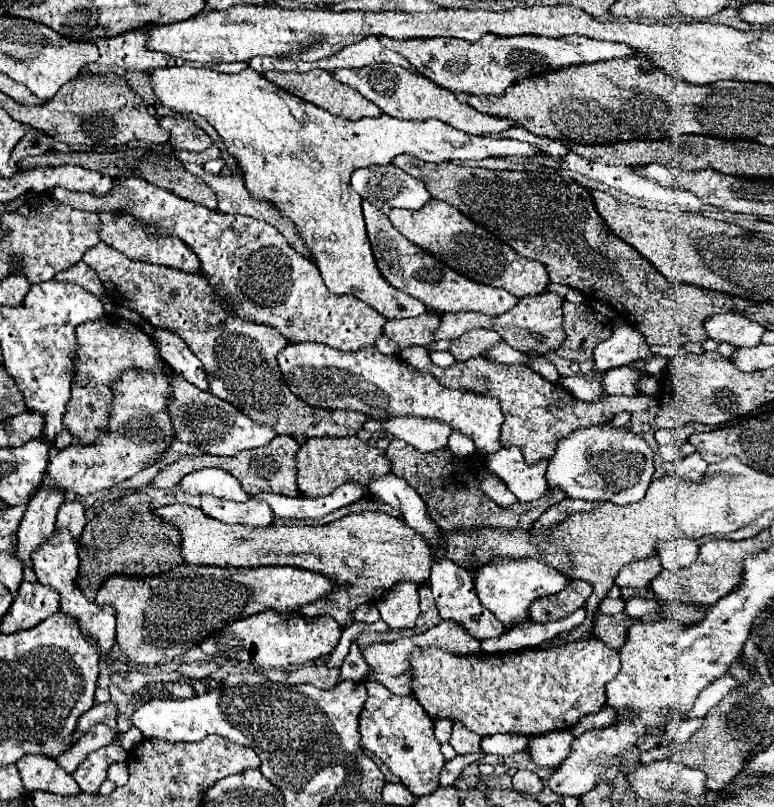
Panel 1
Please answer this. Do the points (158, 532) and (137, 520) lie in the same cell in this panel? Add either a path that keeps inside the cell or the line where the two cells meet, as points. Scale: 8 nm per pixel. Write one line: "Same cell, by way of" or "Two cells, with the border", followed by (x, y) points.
Same cell, by way of (148, 530)

